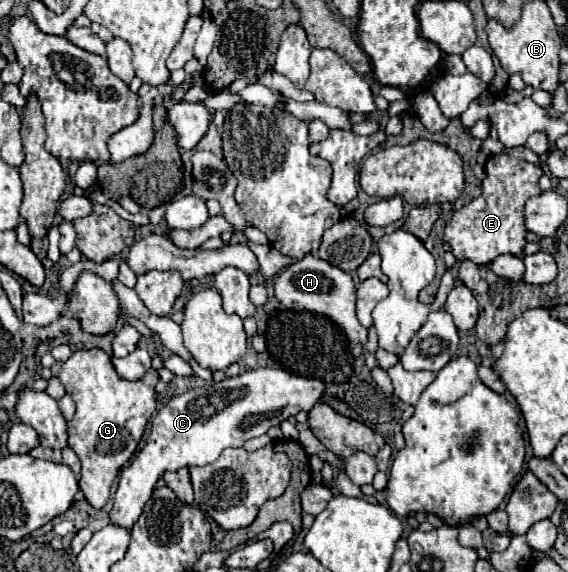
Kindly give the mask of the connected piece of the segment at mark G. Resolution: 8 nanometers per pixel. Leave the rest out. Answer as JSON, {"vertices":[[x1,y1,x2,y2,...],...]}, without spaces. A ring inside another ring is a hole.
{"vertices":[[101,348,77,350,67,362,57,362,51,370,53,376,65,384,65,390,77,404,77,412,67,426,67,444,77,452,81,460,79,488,85,500,99,510,107,504,109,488,115,476,137,450,141,434,145,432,145,426,155,412,155,386,159,382,157,370,151,368,143,378,135,382,123,380,117,376,109,354]]}

